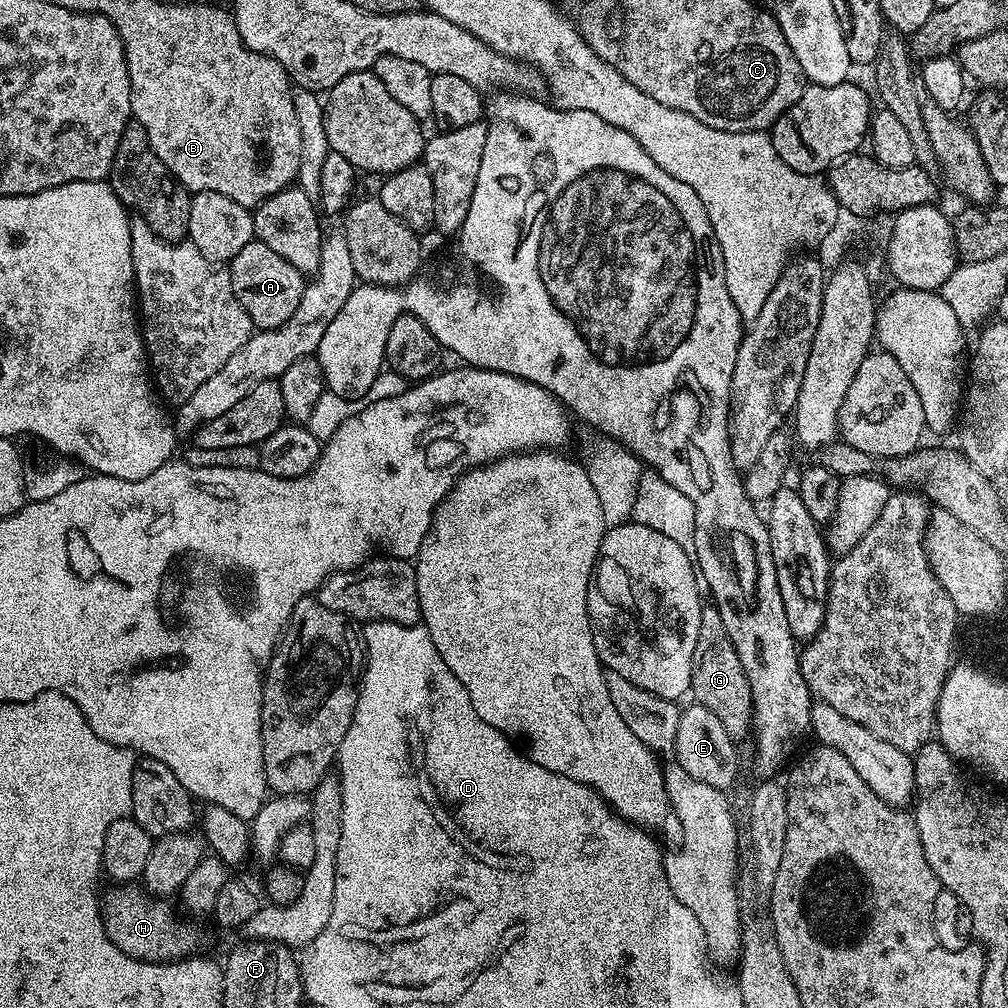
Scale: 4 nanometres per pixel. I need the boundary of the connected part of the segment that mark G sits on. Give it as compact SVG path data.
M708 602L700 609L700 625L698 626L698 642L694 642L694 658L692 659L692 686L690 696L693 701L702 706L706 706L706 710L710 710L710 714L718 717L718 722L722 722L722 727L726 729L726 734L730 734L733 742L741 742L740 740L749 739L750 731L754 726L754 713L752 710L752 691L750 690L750 682L746 678L746 670L742 670L742 662L738 662L738 654L734 650L734 642L730 642L730 634L726 634L726 625L722 622L722 614L718 614L715 603Z

